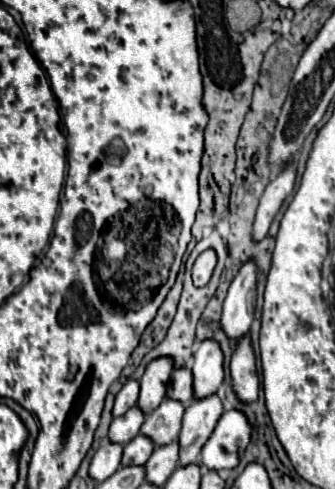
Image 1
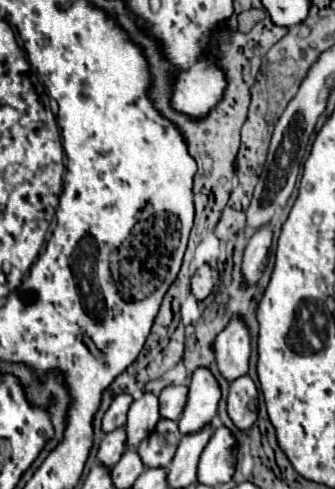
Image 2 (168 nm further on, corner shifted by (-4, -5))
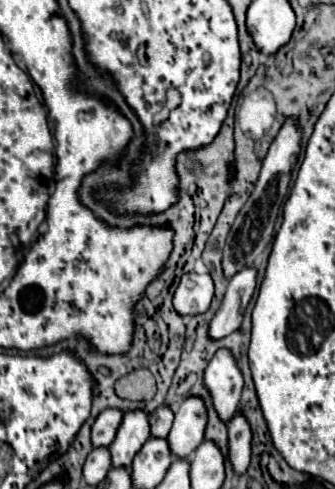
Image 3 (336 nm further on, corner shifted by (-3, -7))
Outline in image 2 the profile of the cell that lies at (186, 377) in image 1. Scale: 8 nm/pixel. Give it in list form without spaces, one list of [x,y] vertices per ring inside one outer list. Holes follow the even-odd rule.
[[[176,384],[166,386],[158,396],[160,416],[166,420],[178,422],[178,418],[182,416],[182,410],[186,406],[186,394],[188,394],[186,386],[176,386]]]

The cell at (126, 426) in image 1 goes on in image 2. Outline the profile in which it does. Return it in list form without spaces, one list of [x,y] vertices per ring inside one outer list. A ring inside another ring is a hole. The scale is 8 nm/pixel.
[[[114,430],[110,434],[104,434],[102,442],[100,442],[100,448],[98,448],[98,462],[100,466],[104,468],[112,468],[120,456],[124,454],[126,450],[126,430]]]

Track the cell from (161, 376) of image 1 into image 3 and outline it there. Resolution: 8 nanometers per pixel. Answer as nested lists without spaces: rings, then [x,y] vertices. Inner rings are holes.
[[[125,412],[117,436],[109,446],[113,466],[131,468],[133,456],[141,450],[149,436],[149,416],[145,416],[145,412]]]

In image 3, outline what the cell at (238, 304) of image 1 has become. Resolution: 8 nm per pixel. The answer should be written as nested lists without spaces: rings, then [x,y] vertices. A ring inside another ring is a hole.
[[[219,348],[215,352],[205,370],[205,386],[213,396],[219,418],[223,422],[231,420],[239,408],[243,390],[243,374],[237,366],[233,352],[229,352],[227,348]]]

